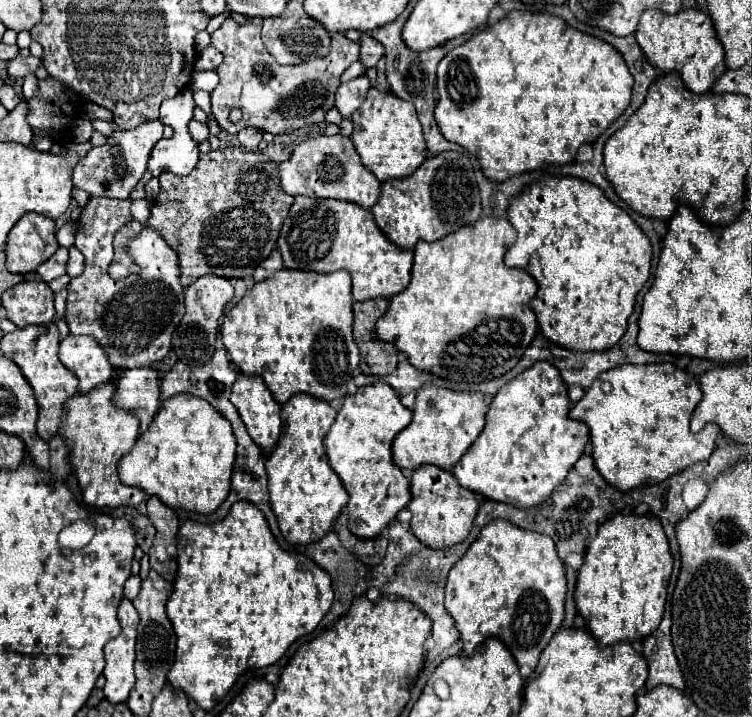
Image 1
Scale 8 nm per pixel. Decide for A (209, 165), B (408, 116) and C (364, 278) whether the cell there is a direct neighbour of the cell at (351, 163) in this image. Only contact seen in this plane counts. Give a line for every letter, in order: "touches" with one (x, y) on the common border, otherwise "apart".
A: touches (279, 184)
B: touches (361, 161)
C: touches (335, 199)

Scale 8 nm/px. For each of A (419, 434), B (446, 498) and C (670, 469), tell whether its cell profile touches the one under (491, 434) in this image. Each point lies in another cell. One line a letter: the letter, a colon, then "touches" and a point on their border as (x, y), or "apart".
A: touches (475, 438)
B: touches (464, 487)
C: touches (579, 421)

